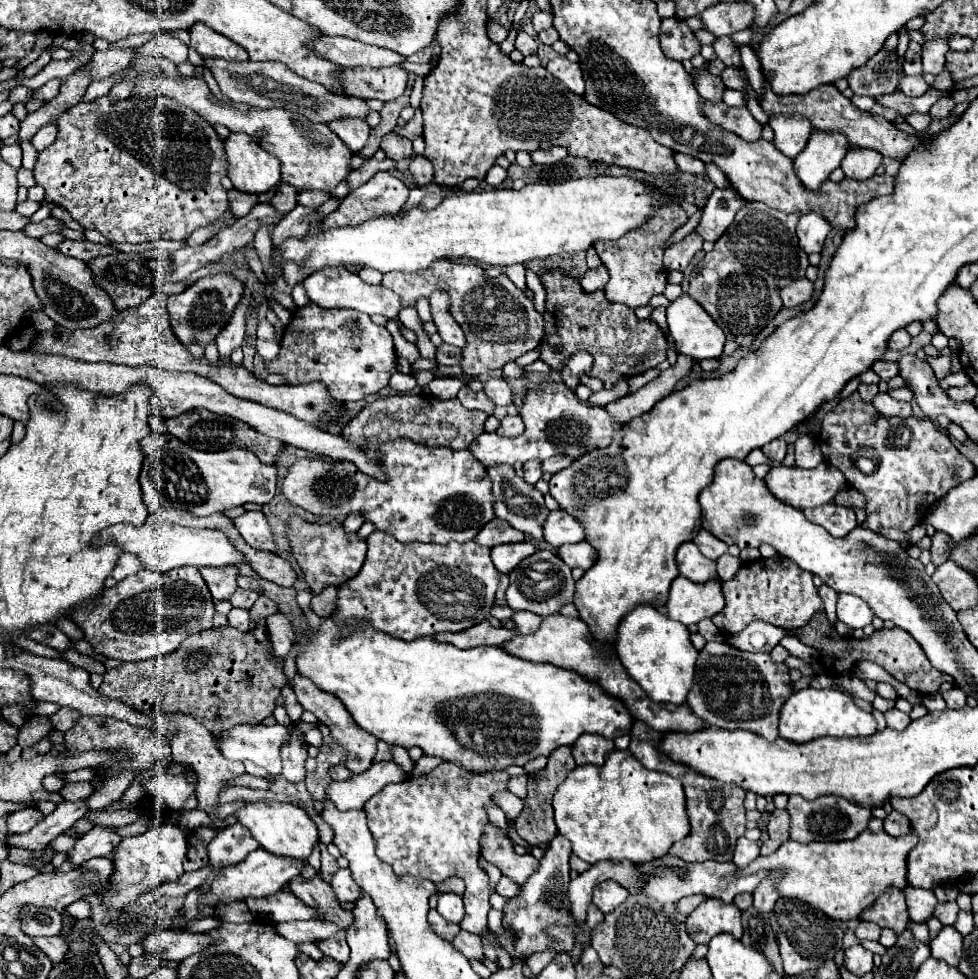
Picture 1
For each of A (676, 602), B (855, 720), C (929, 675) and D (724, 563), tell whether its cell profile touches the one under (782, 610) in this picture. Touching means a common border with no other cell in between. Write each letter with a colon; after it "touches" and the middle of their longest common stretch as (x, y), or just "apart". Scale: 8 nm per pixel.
A: touches (724, 600)
B: apart
C: touches (809, 621)
D: touches (734, 575)

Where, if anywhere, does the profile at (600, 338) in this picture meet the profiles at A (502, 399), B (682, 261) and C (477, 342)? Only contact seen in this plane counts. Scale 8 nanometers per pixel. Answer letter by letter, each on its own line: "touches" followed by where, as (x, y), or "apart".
A: apart
B: apart
C: touches (544, 327)

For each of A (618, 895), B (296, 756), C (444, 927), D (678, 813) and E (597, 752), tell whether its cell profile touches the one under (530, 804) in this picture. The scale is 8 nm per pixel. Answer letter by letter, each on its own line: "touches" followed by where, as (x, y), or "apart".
A: apart
B: apart
C: apart
D: touches (553, 796)
E: touches (573, 756)

